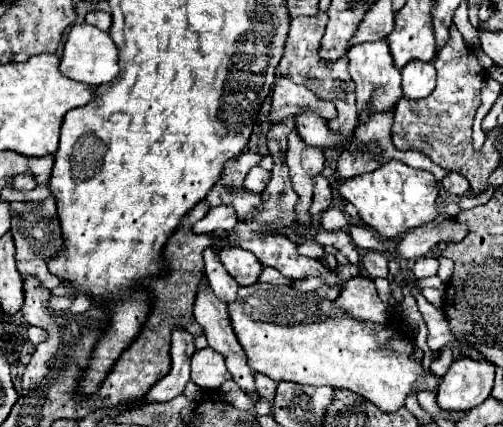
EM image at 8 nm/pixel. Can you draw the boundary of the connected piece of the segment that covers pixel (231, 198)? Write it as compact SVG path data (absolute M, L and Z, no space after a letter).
M242 152L234 158L230 158L224 164L224 172L222 172L220 180L214 184L214 188L204 198L208 202L208 206L210 208L222 206L222 204L232 206L236 210L238 222L244 222L246 216L250 216L254 210L258 210L260 204L264 204L262 194L244 188L242 182L246 180L246 174L250 172L250 168L258 166L260 160L262 160L262 156L256 152Z

